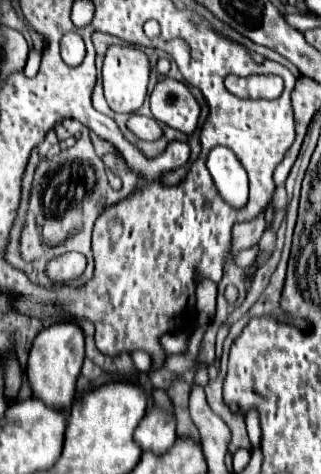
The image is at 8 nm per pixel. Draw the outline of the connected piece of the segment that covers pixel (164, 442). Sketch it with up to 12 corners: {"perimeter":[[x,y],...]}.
{"perimeter":[[152,406],[134,430],[142,450],[164,454],[176,440],[174,410]]}

